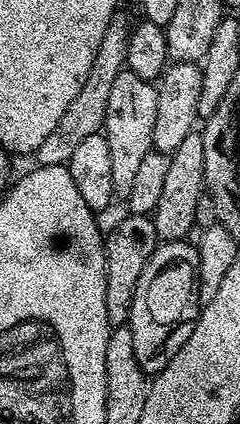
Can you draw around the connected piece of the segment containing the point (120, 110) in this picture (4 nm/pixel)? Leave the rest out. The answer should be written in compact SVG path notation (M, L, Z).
M126 67L120 68L119 74L110 88L108 109L105 111L102 132L109 143L113 170L113 191L115 197L125 199L129 191L133 191L133 182L137 179L137 170L145 155L153 151L153 122L157 119L158 88L152 82L141 79L141 75L133 75Z

